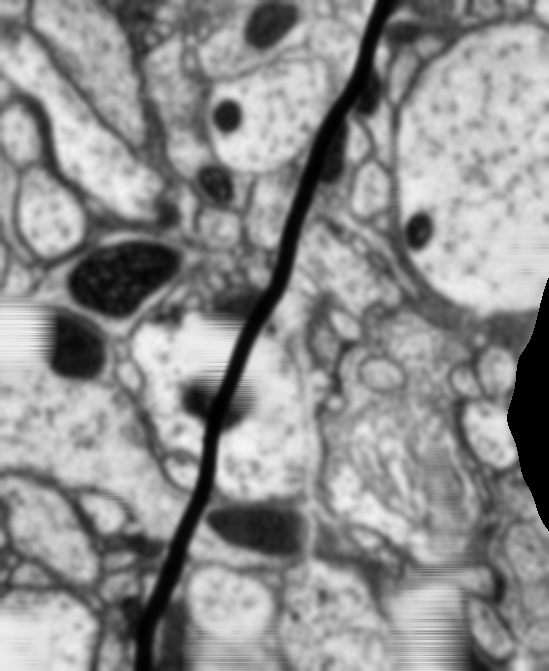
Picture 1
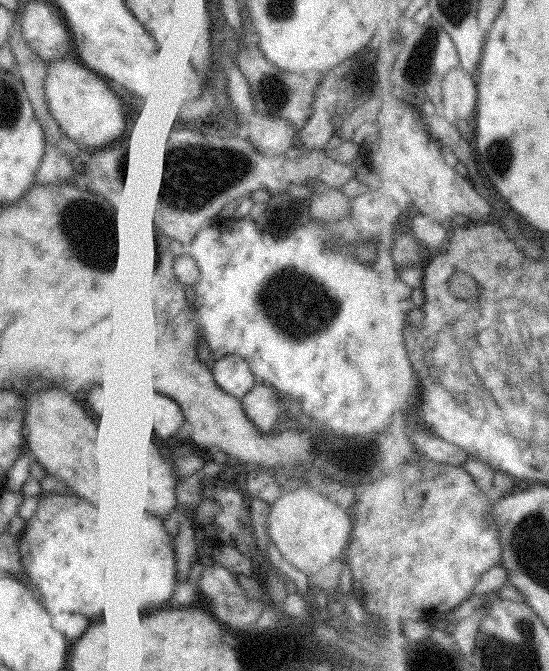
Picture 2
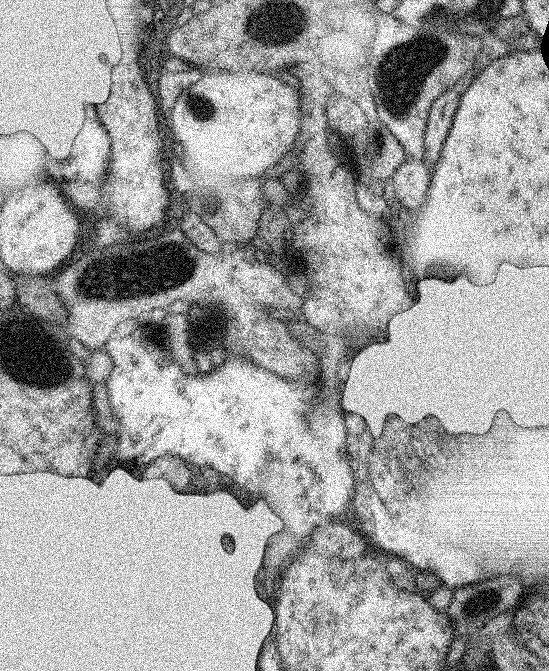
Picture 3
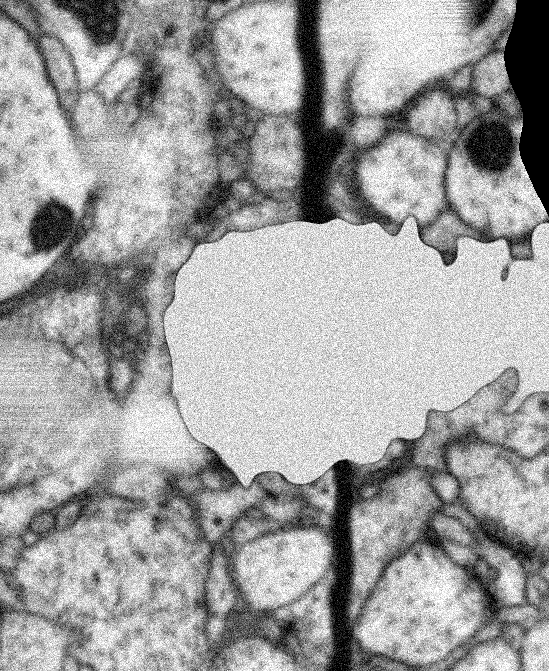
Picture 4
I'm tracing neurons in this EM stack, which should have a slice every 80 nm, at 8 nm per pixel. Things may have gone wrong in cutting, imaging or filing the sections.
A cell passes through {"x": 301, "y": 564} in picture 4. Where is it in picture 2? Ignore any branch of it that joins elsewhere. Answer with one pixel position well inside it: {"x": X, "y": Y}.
{"x": 307, "y": 530}

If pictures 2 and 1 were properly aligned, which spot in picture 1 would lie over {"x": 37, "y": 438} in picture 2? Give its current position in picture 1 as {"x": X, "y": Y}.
{"x": 19, "y": 533}

